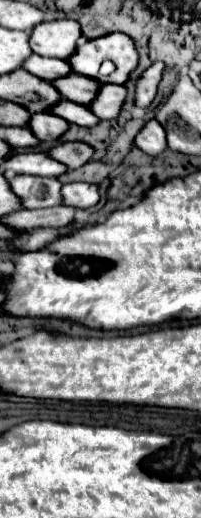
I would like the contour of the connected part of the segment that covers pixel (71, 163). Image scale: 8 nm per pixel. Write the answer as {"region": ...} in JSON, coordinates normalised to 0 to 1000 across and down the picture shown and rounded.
{"region":[[[403,272],[303,276],[284,284],[254,284],[234,295],[244,295],[244,303],[264,303],[274,311],[303,311],[343,326],[383,326],[463,303],[463,288]]]}

